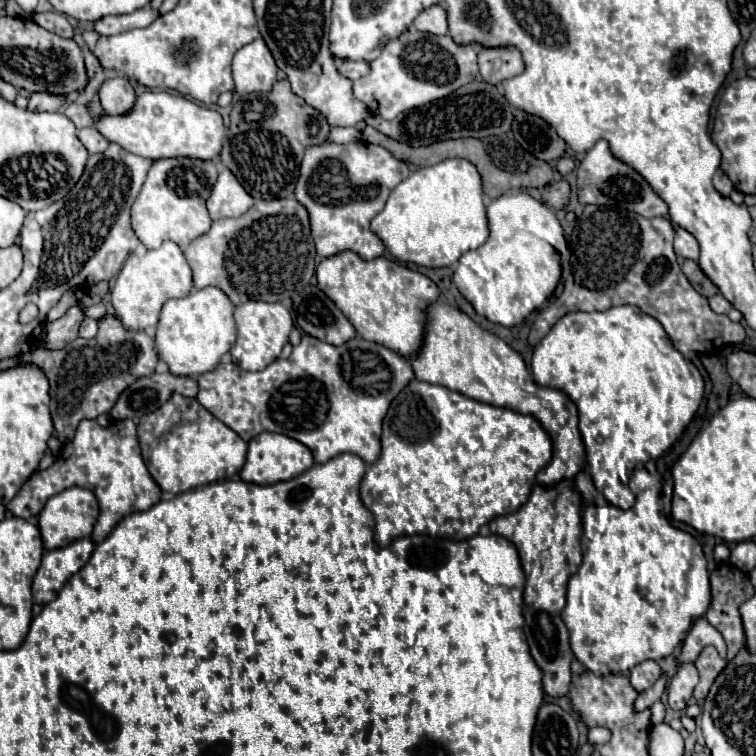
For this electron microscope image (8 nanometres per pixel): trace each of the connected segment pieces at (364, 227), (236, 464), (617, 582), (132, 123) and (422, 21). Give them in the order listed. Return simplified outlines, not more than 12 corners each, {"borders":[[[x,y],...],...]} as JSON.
{"borders":[[[363,140],[307,148],[295,196],[317,254],[385,256],[369,230],[409,168]],[[195,398],[137,426],[161,490],[233,478],[247,442]],[[637,469],[583,510],[561,612],[597,676],[671,656],[711,604],[702,546]],[[169,92],[141,94],[95,128],[131,154],[219,156],[217,110]],[[441,4],[425,8],[413,28],[447,34],[447,12]]]}

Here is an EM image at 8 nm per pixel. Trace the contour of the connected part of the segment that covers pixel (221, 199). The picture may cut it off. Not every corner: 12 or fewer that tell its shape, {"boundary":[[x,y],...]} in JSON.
{"boundary":[[223,170],[207,200],[213,220],[243,216],[253,198]]}

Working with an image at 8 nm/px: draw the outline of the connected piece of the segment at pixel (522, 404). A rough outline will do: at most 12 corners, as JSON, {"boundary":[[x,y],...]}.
{"boundary":[[447,302],[427,308],[415,378],[539,420],[537,484],[585,468],[577,406]]}

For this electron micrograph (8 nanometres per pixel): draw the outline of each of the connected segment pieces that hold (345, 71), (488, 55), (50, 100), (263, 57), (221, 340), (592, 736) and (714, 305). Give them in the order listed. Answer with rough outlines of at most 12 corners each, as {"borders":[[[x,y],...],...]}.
{"borders":[[[337,62],[339,74],[357,80],[367,74],[369,62]],[[479,48],[483,80],[499,84],[523,72],[515,48]],[[47,92],[29,96],[27,110],[57,112],[65,104],[63,96]],[[263,38],[233,58],[235,94],[269,92],[277,66]],[[219,288],[167,300],[155,348],[173,376],[217,368],[237,338]],[[591,728],[587,742],[601,746],[611,738],[607,728]],[[723,294],[709,298],[711,310],[727,314],[733,308]]]}

